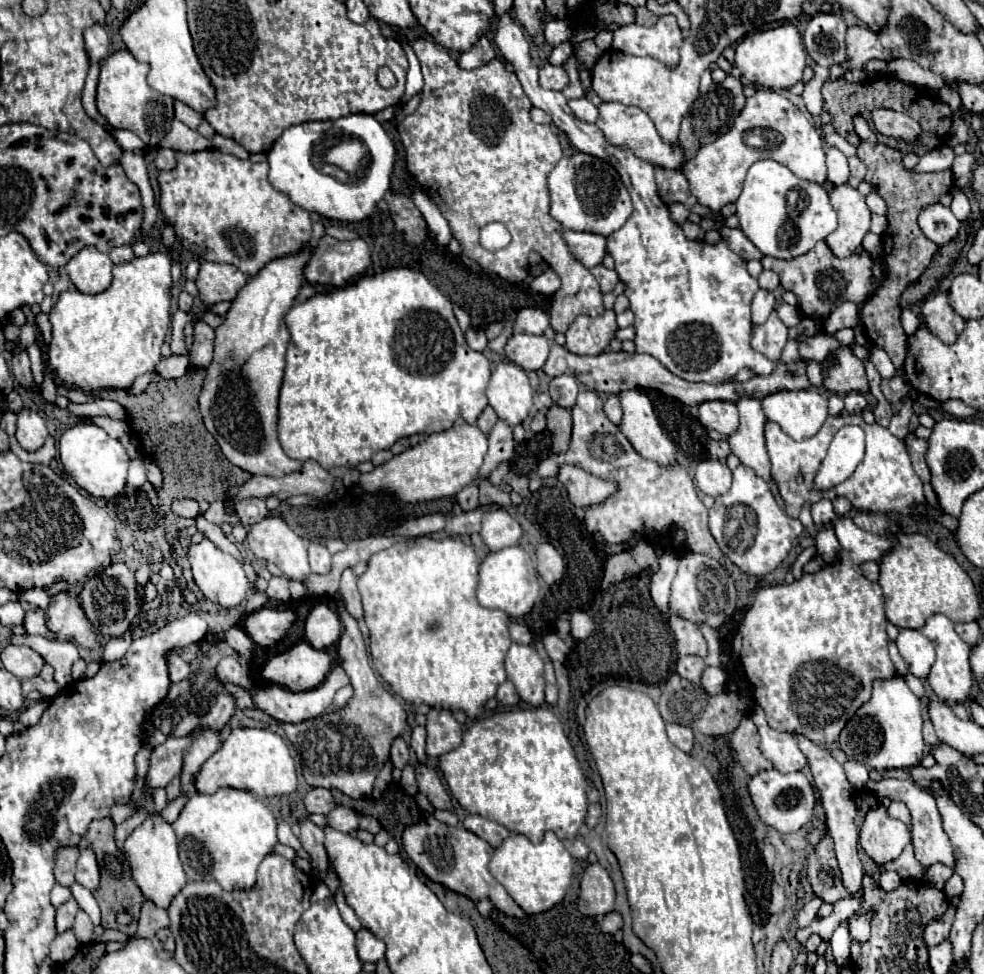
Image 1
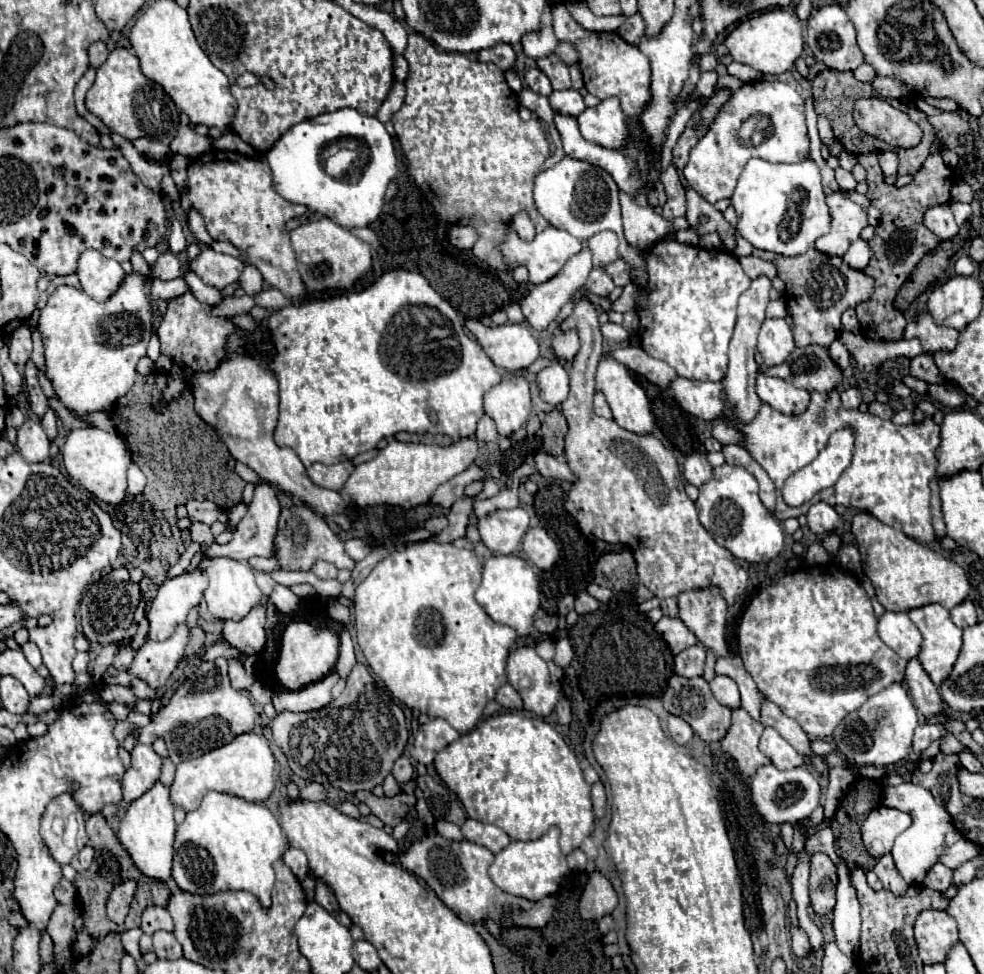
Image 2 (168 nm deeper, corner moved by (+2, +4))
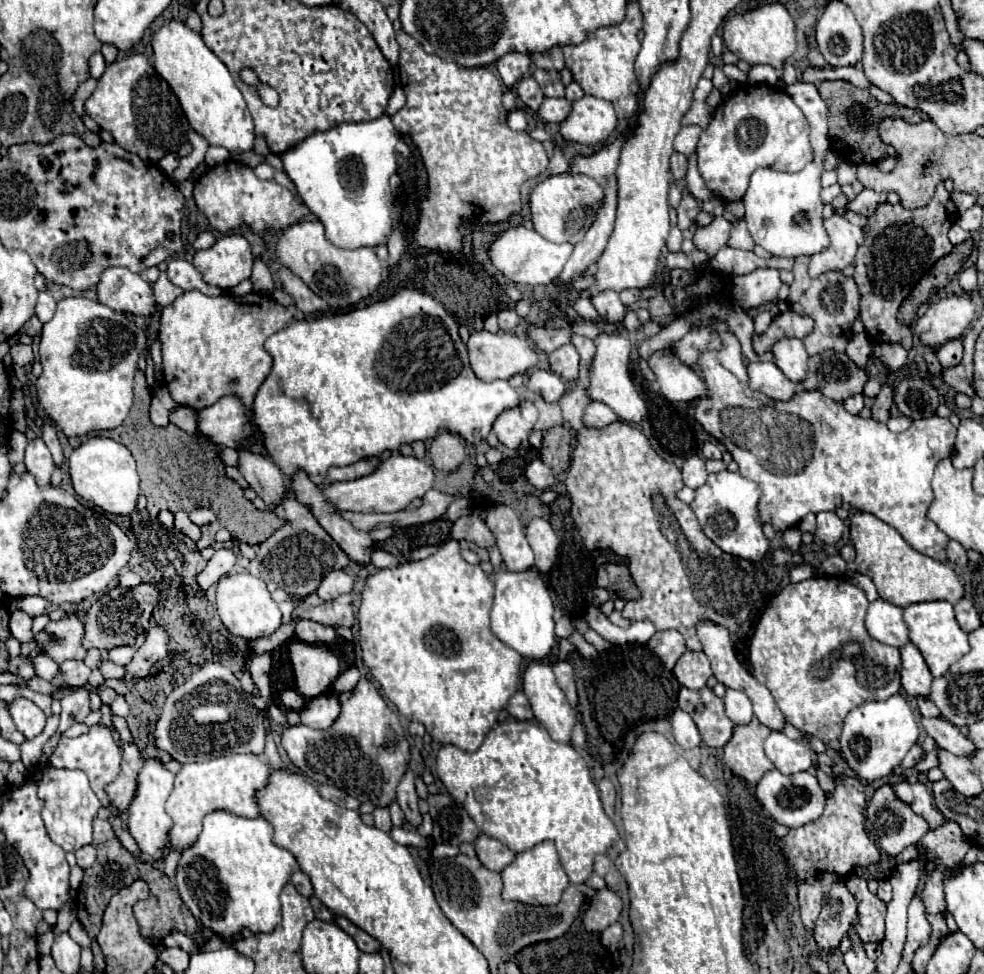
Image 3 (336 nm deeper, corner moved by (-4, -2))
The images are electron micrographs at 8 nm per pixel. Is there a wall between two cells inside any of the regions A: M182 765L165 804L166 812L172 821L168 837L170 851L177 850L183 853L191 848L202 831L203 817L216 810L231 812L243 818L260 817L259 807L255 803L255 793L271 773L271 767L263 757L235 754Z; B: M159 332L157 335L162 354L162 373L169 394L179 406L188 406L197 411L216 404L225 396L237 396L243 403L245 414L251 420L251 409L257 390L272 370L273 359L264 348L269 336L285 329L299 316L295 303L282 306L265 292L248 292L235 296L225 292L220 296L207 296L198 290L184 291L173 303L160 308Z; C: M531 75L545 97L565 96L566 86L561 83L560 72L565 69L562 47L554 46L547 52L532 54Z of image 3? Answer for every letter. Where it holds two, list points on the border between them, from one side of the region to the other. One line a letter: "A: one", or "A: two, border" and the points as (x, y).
A: one
B: one
C: two, border (533, 68), (555, 70), (559, 73)

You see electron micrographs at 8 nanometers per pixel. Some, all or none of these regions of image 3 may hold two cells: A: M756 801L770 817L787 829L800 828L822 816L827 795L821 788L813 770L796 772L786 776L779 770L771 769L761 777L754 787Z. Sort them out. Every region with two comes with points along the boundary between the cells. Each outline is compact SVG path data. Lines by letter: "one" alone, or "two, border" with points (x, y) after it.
A: one

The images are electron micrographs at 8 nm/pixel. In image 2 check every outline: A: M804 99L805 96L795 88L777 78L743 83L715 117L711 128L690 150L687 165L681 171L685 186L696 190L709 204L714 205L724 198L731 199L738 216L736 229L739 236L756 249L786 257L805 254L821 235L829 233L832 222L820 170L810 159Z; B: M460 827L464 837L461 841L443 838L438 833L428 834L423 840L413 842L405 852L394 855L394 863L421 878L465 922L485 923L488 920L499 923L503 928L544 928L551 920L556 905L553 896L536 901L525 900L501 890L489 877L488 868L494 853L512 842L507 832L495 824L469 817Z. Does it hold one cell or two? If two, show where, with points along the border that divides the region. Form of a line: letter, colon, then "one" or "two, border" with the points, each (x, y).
A: two, border (809, 159), (790, 163), (771, 162), (761, 157), (751, 157), (744, 164), (730, 198)
B: two, border (464, 839), (484, 845), (493, 853)

